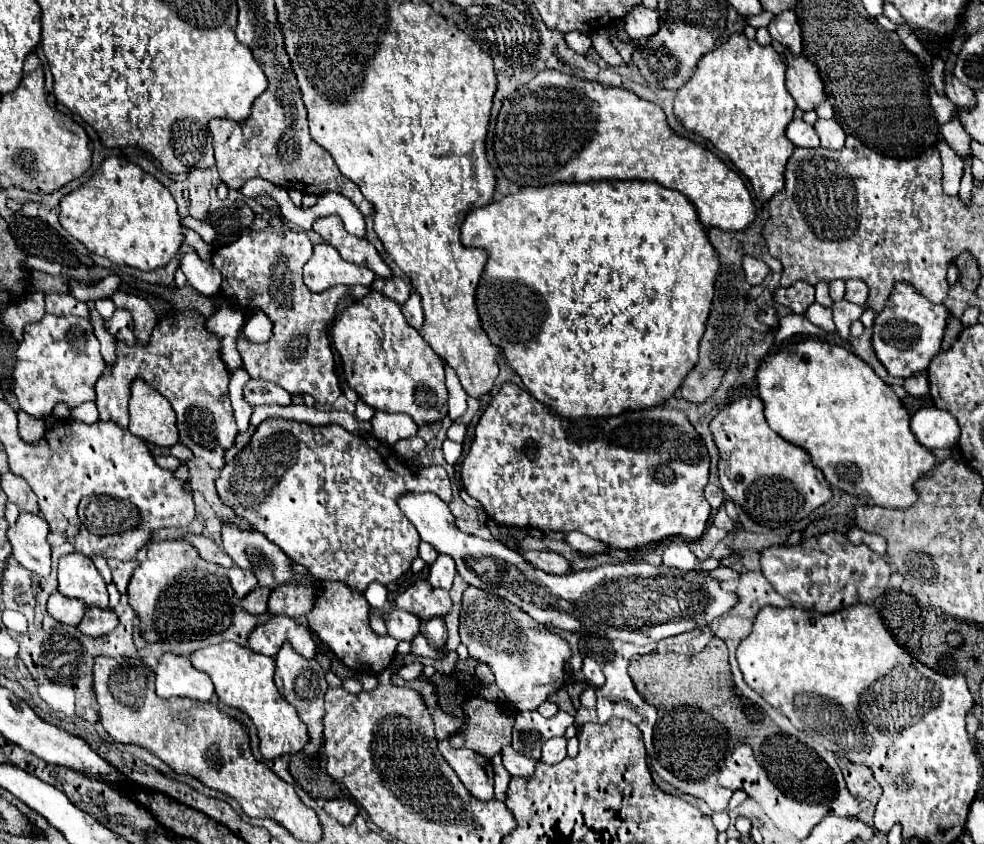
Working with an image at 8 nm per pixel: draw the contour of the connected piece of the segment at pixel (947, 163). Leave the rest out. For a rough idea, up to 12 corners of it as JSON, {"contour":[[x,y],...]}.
{"contour":[[943,140],[937,144],[943,160],[943,190],[959,194],[965,164]]}

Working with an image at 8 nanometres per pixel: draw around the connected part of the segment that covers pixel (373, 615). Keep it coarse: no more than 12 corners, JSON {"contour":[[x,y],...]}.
{"contour":[[392,601],[382,608],[371,608],[370,626],[379,635],[387,635],[383,615],[396,608]]}

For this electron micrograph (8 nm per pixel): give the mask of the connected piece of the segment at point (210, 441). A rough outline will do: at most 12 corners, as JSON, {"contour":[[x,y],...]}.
{"contour":[[171,310],[149,344],[117,340],[97,380],[99,420],[129,424],[131,382],[177,414],[211,468],[237,436],[219,338]]}

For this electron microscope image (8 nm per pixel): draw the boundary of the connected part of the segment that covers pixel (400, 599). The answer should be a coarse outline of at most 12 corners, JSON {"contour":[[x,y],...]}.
{"contour":[[419,580],[397,596],[397,608],[423,620],[451,610],[447,590]]}

